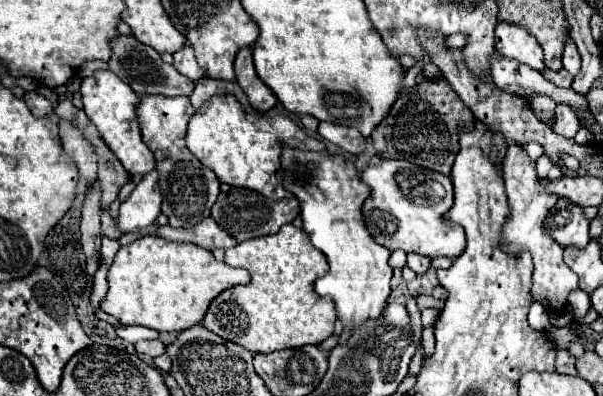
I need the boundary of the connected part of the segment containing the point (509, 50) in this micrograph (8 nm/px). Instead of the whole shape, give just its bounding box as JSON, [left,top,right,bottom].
[494,22,544,70]

